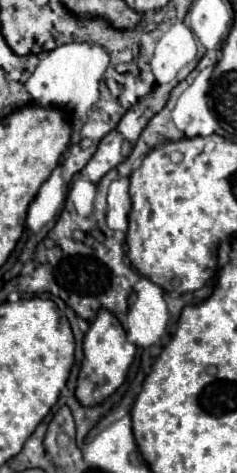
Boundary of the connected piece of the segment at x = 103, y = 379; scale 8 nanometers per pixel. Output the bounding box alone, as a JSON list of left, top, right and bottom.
[75,309,137,407]

